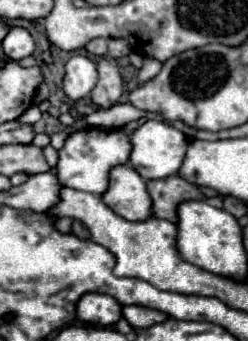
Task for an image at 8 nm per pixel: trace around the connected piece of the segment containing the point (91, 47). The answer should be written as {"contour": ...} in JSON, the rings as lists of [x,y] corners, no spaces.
{"contour":[[[94,38],[86,44],[86,50],[96,56],[106,56],[108,54],[108,40],[106,38]]]}

